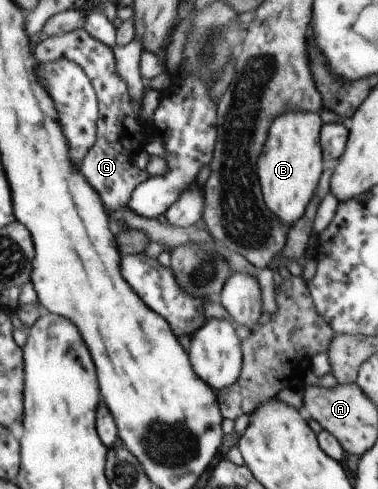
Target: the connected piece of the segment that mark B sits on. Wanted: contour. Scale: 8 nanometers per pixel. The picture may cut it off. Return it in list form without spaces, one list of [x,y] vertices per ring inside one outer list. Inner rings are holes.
[[[284,112],[271,123],[258,158],[257,174],[266,206],[288,228],[305,212],[318,188],[324,163],[320,143],[321,127],[319,112]]]

